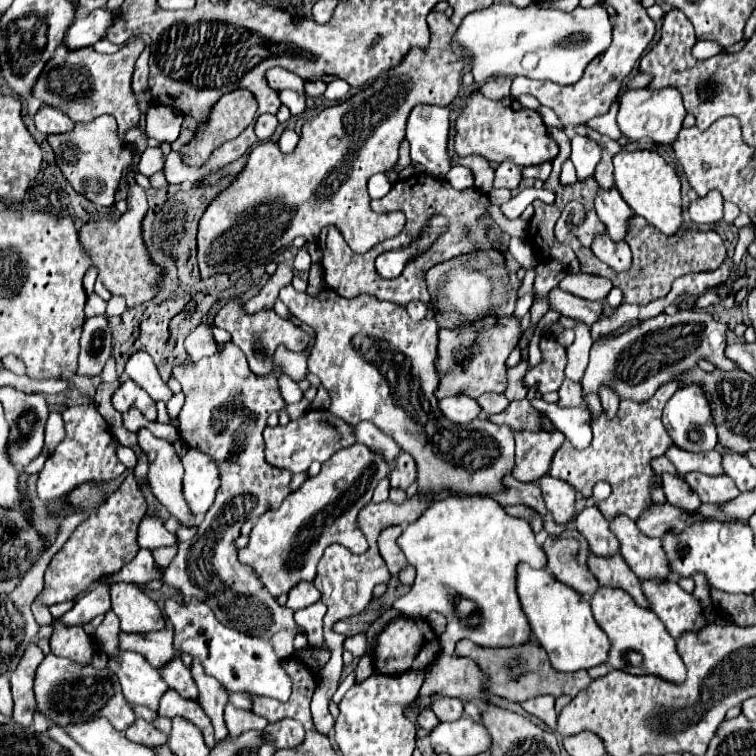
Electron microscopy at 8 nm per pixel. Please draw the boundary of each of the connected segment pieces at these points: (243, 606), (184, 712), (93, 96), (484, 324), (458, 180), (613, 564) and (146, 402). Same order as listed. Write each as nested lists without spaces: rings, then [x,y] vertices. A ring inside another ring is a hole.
[[[228,343],[224,347],[222,353],[216,353],[212,357],[204,357],[188,367],[174,367],[172,375],[182,383],[182,391],[186,393],[186,401],[184,407],[178,415],[180,419],[180,437],[190,445],[196,447],[208,455],[212,455],[216,459],[216,463],[220,463],[220,491],[216,495],[216,501],[212,503],[210,511],[206,513],[204,521],[198,527],[196,537],[190,543],[180,543],[178,545],[178,553],[172,559],[168,571],[164,571],[162,581],[172,585],[174,589],[178,589],[184,597],[192,597],[198,601],[204,601],[216,615],[216,619],[220,619],[220,623],[224,623],[226,627],[232,627],[236,631],[244,631],[248,635],[256,635],[262,639],[272,637],[274,633],[278,633],[280,629],[296,629],[296,621],[294,621],[294,611],[288,607],[282,607],[276,603],[276,599],[272,595],[268,595],[268,589],[260,583],[258,575],[248,567],[242,565],[236,559],[238,547],[236,547],[236,539],[240,537],[240,527],[244,525],[244,521],[248,517],[260,517],[270,509],[280,507],[280,503],[284,501],[284,497],[290,493],[288,483],[292,473],[290,471],[280,471],[278,467],[272,467],[266,463],[264,459],[264,439],[262,439],[262,431],[266,427],[266,419],[272,411],[285,410],[290,415],[291,420],[296,420],[302,416],[311,407],[311,402],[303,398],[298,403],[286,404],[284,399],[280,397],[278,391],[278,377],[282,373],[290,375],[292,379],[304,379],[306,377],[306,361],[308,361],[310,351],[302,351],[302,353],[290,353],[286,347],[280,345],[274,354],[274,369],[272,375],[266,375],[264,379],[260,379],[258,375],[252,375],[252,371],[248,369],[248,363],[244,359],[244,353],[234,345]]]
[[[166,691],[164,693],[164,699],[160,699],[160,711],[158,711],[160,717],[182,717],[186,721],[192,721],[204,735],[206,739],[206,745],[212,749],[216,745],[214,741],[214,729],[212,729],[212,723],[208,719],[208,715],[204,713],[204,709],[200,707],[200,703],[192,701],[192,699],[184,699],[180,695],[176,695],[176,691]]]
[[[134,39],[118,53],[102,55],[92,47],[68,53],[64,51],[64,45],[60,45],[54,59],[48,61],[48,67],[44,67],[44,75],[40,75],[40,81],[36,81],[34,95],[46,105],[62,109],[72,121],[92,121],[100,115],[112,115],[118,123],[118,135],[122,137],[140,121],[138,101],[132,91],[132,71],[144,47],[146,45],[142,39]]]
[[[486,315],[476,319],[476,323],[468,323],[464,327],[438,329],[438,387],[436,399],[452,397],[452,395],[468,395],[478,399],[482,393],[494,391],[504,393],[508,385],[506,377],[506,359],[512,349],[518,345],[522,337],[520,321],[516,315]]]
[[[454,165],[452,171],[446,175],[446,179],[452,183],[452,187],[456,187],[458,191],[462,189],[468,189],[468,187],[474,187],[474,175],[470,169],[466,167],[460,167],[460,165]]]
[[[590,555],[588,565],[592,567],[592,573],[596,575],[596,579],[600,581],[602,587],[624,589],[626,593],[632,595],[632,599],[640,607],[650,609],[650,603],[640,587],[640,579],[632,573],[632,569],[628,567],[628,563],[624,561],[622,555],[614,555],[612,559],[600,559],[596,555]]]
[[[124,381],[120,385],[116,395],[112,397],[112,403],[114,403],[114,409],[120,413],[126,413],[130,409],[138,409],[146,415],[148,421],[156,421],[156,415],[158,415],[156,403],[152,401],[152,397],[142,387],[138,387],[132,381]]]

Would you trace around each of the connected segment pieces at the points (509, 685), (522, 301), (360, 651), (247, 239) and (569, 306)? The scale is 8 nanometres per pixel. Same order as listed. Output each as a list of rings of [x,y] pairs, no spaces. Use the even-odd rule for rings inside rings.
[[[460,641],[456,645],[456,655],[464,655],[474,659],[480,669],[488,675],[488,689],[504,699],[522,703],[524,699],[540,697],[540,695],[570,695],[576,697],[582,689],[586,689],[592,679],[588,671],[576,671],[576,673],[560,673],[556,671],[544,653],[542,647],[534,645],[532,641],[526,643],[524,647],[508,647],[508,649],[486,649],[486,647],[476,647],[472,641]]]
[[[532,289],[532,291],[528,291],[528,293],[524,293],[524,295],[518,299],[514,313],[516,313],[518,317],[524,317],[524,315],[528,313],[528,309],[530,309],[532,301],[534,301],[534,289]]]
[[[357,634],[347,637],[344,642],[344,649],[350,651],[354,658],[360,658],[365,654],[366,636],[365,634]]]
[[[430,11],[428,29],[430,43],[426,49],[410,49],[402,63],[392,67],[392,71],[384,71],[370,87],[364,87],[354,97],[342,101],[340,105],[328,107],[306,121],[302,127],[300,143],[292,153],[282,153],[278,145],[270,141],[258,143],[252,149],[246,169],[224,193],[220,193],[210,203],[204,217],[200,219],[198,265],[202,279],[208,279],[216,273],[232,273],[254,261],[266,259],[272,255],[272,251],[288,247],[298,235],[302,235],[306,241],[316,241],[320,231],[328,225],[338,227],[350,249],[360,255],[368,253],[380,241],[396,237],[402,231],[406,223],[402,211],[378,215],[370,209],[366,183],[374,173],[386,173],[396,165],[400,143],[406,139],[406,121],[416,105],[448,107],[458,97],[462,87],[462,69],[470,59],[468,53],[466,59],[462,59],[452,51],[452,37],[456,33],[456,27],[450,23],[446,13]]]
[[[554,289],[550,293],[550,309],[556,309],[570,319],[578,319],[586,325],[592,325],[604,315],[604,301],[586,301],[568,291]]]

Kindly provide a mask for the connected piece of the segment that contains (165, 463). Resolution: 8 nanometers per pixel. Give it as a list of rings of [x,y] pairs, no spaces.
[[[142,429],[138,433],[138,441],[150,461],[148,483],[156,499],[170,511],[172,517],[176,517],[180,525],[196,527],[196,515],[188,511],[190,507],[186,505],[186,499],[182,493],[184,469],[174,447],[168,441],[154,437],[148,429]]]

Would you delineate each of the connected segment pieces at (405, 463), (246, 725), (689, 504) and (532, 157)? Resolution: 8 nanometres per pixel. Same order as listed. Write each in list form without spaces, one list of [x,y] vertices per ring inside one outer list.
[[[400,453],[400,459],[396,459],[392,473],[390,473],[390,485],[396,489],[408,489],[416,481],[416,461],[408,453]]]
[[[232,703],[226,705],[226,725],[228,725],[228,731],[230,735],[240,735],[244,731],[252,731],[252,729],[264,729],[268,725],[268,721],[256,713],[250,713],[250,711],[242,711],[242,709],[236,709]]]
[[[666,473],[666,475],[662,475],[662,481],[664,481],[662,489],[666,493],[668,503],[672,503],[674,507],[680,507],[686,513],[698,511],[698,507],[702,505],[700,497],[688,487],[688,483],[684,479],[678,479],[678,477]]]
[[[474,91],[466,99],[466,105],[460,109],[460,117],[456,121],[454,149],[460,157],[484,155],[492,163],[512,161],[520,167],[554,161],[554,157],[558,155],[558,143],[550,139],[538,111],[520,107],[520,103],[512,97],[500,101],[486,99],[480,91]]]

